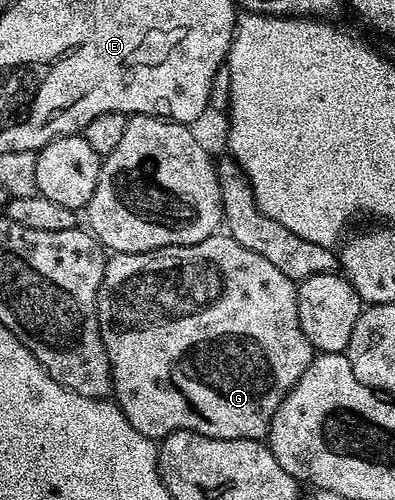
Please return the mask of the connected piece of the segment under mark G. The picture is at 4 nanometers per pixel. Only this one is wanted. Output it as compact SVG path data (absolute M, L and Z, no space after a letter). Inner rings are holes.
M213 235L196 245L171 245L141 253L112 253L104 262L104 274L96 300L96 318L108 362L112 364L114 401L126 415L130 427L153 439L163 439L183 429L214 439L259 441L267 438L268 428L272 426L278 407L286 394L296 386L314 356L310 339L306 339L302 323L298 321L296 287L297 282L282 275L274 263L262 259L262 255L254 255L254 251L242 247L242 243L227 235Z

